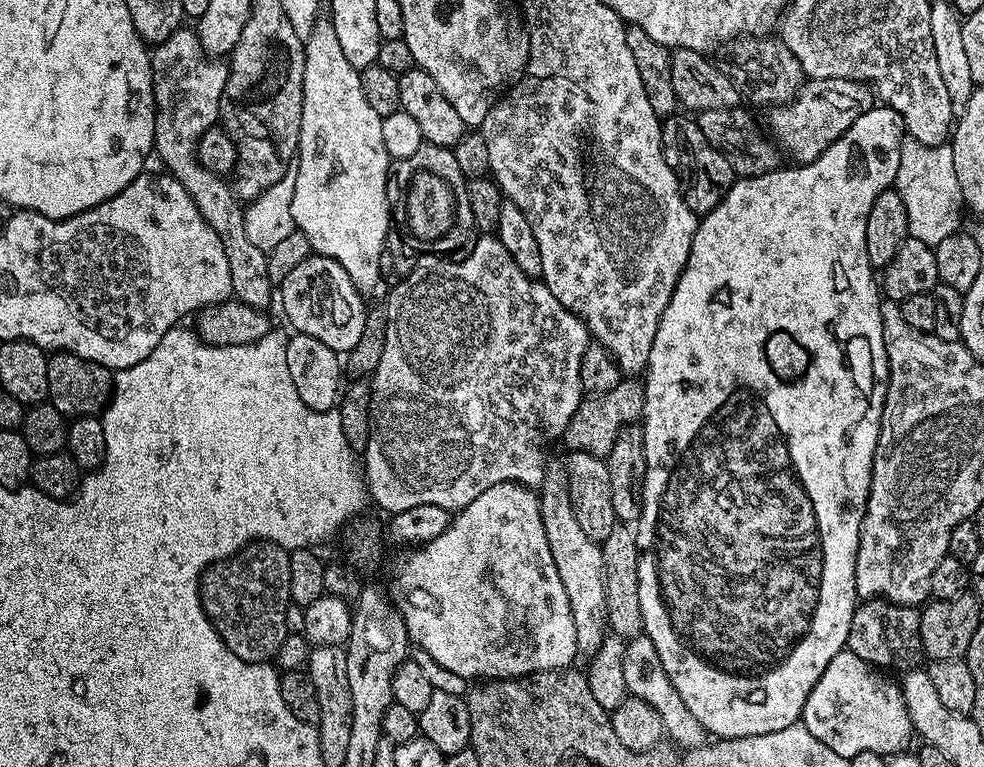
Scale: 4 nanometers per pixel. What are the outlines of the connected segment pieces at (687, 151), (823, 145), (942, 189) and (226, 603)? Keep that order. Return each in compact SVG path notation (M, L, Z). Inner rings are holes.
M673 114L660 125L662 130L662 150L666 162L676 172L680 180L680 190L684 194L686 206L695 212L697 217L703 218L726 198L732 189L734 173L730 162L710 142L706 142L706 134L698 130L695 119L688 114Z
M822 78L808 80L797 91L796 99L775 109L772 124L776 127L775 139L792 151L793 161L809 164L817 160L836 140L837 135L846 130L867 108L873 107L874 96L867 83L846 78Z
M919 138L905 139L900 148L894 190L902 198L902 206L906 206L908 235L918 238L918 242L935 246L942 238L950 238L950 234L961 231L962 201L958 174L954 174L951 143L924 144Z
M257 540L245 544L240 551L215 564L209 564L200 577L200 601L208 621L216 627L222 642L238 658L247 664L262 664L271 661L282 642L290 634L287 612L290 609L290 558L289 549L278 546L272 540Z

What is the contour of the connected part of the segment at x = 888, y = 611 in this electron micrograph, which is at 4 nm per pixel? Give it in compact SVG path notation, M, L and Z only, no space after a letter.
M868 598L857 603L850 622L847 651L858 654L866 663L888 670L893 664L899 670L916 670L925 659L920 637L920 612L906 604L894 604L883 598Z

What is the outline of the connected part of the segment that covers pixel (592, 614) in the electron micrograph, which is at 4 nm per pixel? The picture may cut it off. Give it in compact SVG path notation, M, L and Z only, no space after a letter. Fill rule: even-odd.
M567 491L548 492L539 497L540 517L546 530L546 542L550 542L550 554L554 554L554 566L558 566L558 578L566 586L566 598L570 598L570 610L574 614L576 642L581 649L595 649L600 638L600 624L596 616L603 617L604 610L604 563L600 544L591 540L578 526L578 518L572 509Z

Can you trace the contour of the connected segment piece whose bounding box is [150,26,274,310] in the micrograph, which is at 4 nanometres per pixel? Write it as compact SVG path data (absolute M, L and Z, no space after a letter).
M181 26L176 29L170 38L166 38L160 44L151 49L152 57L152 89L154 90L154 102L156 103L156 142L154 145L155 155L160 155L160 160L165 164L167 175L176 179L190 194L194 206L202 214L202 218L218 234L222 242L222 250L226 250L226 262L230 262L230 286L232 287L232 296L240 300L246 306L259 308L261 310L271 309L274 304L274 281L270 278L268 269L268 258L266 253L250 238L246 238L246 222L244 221L244 208L238 199L233 185L228 184L223 175L214 173L200 164L200 158L196 154L196 147L200 138L208 128L217 127L221 119L220 99L224 96L225 80L228 77L227 67L223 63L215 64L215 59L209 58L204 49L200 47L200 38L195 31L192 32L187 26Z

